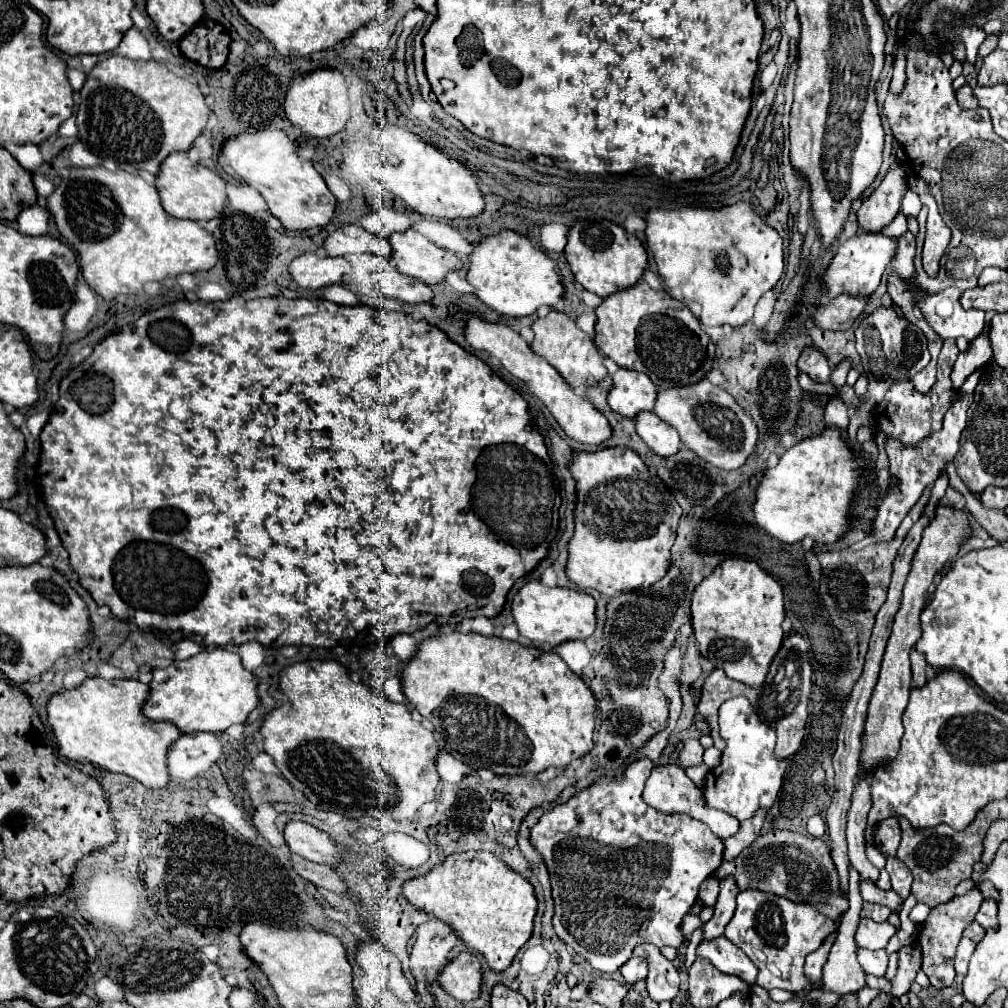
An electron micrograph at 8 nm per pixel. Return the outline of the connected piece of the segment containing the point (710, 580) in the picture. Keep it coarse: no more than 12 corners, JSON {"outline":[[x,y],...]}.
{"outline":[[726,559],[696,589],[698,651],[760,687],[784,639],[782,587]]}

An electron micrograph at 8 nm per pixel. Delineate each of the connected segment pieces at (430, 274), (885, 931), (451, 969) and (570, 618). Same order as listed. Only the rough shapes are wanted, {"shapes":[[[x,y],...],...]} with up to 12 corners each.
{"shapes":[[[394,233],[392,261],[428,285],[460,271],[462,259],[422,233]],[[870,921],[858,927],[856,941],[866,949],[886,949],[898,929]],[[464,951],[440,973],[458,1001],[480,997],[482,965]],[[528,581],[512,601],[522,637],[552,647],[588,639],[596,601]]]}

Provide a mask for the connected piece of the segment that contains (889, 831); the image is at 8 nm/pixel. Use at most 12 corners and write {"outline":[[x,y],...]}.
{"outline":[[884,819],[876,827],[876,847],[896,855],[900,843],[898,819]]}

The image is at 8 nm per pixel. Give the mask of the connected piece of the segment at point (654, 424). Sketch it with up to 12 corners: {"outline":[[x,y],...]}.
{"outline":[[654,413],[636,417],[636,433],[660,457],[682,449],[678,433]]}

